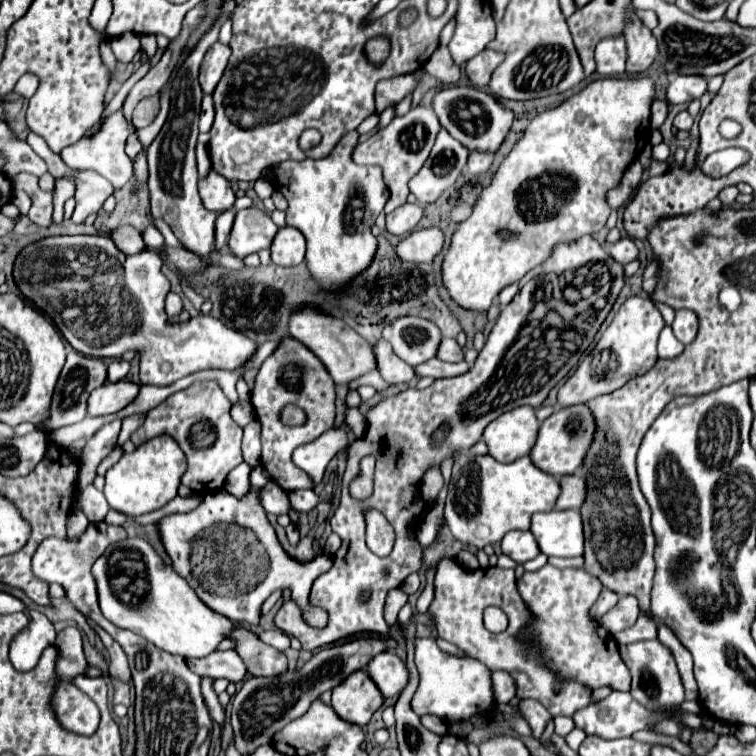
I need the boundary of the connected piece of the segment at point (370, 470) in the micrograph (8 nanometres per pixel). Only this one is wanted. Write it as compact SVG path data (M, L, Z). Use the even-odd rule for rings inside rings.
M365 456L361 460L361 474L359 478L353 480L351 484L351 494L355 498L365 498L371 494L371 486L373 486L373 478L375 471L376 458L374 456ZM367 466L367 468L365 468Z

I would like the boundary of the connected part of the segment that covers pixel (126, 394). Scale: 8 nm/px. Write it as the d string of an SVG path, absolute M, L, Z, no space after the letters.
M131 380L107 382L99 390L91 392L87 400L87 412L89 416L109 416L121 412L127 404L133 402L137 392L139 392L139 384Z

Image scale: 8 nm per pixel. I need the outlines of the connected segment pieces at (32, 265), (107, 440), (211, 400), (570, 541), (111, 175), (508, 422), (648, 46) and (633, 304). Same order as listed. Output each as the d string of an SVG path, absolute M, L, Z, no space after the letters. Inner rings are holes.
M47 236L33 244L27 244L13 264L13 280L21 294L29 298L39 310L43 310L65 340L87 356L95 358L119 358L127 350L135 350L140 356L139 379L142 385L169 386L179 378L207 368L235 370L243 366L257 350L257 344L227 328L215 316L199 314L197 320L169 324L165 314L165 296L169 294L169 280L161 272L163 260L155 250L143 250L135 256L119 252L109 236Z
M121 418L107 422L97 434L93 434L87 442L87 446L81 452L77 484L80 488L93 483L97 475L97 467L100 462L111 452L117 444L117 436L121 430Z
M199 380L185 390L171 394L159 406L151 408L145 414L143 426L131 434L131 442L135 446L141 446L155 436L161 434L171 436L187 456L187 472L183 474L181 482L193 488L195 492L205 494L221 488L225 484L227 474L237 464L243 462L241 456L243 428L233 422L229 410L231 402L223 394L221 386L215 380Z
M551 510L531 518L529 528L547 556L581 556L583 554L583 524L577 510Z
M115 112L107 118L107 122L101 126L101 130L91 136L91 138L83 138L79 140L77 144L71 144L67 146L63 152L61 152L61 158L65 160L65 164L73 170L97 170L99 174L103 174L115 190L121 190L133 176L133 162L129 160L129 156L125 154L123 146L125 146L125 140L133 134L133 126L125 120L123 112Z
M519 406L493 420L485 428L483 440L497 462L513 462L531 452L537 430L539 420L535 418L535 410L531 406Z
M629 6L631 22L625 30L625 42L627 42L627 74L635 76L645 72L655 56L657 56L657 40L653 38L651 30L641 24L641 20L635 16L633 6Z
M639 296L629 298L619 308L613 322L595 344L595 348L579 364L575 374L559 388L559 406L587 404L591 398L613 392L631 378L649 372L657 362L655 346L663 326L665 322L661 318L661 312L655 308L655 304L649 298L639 298Z

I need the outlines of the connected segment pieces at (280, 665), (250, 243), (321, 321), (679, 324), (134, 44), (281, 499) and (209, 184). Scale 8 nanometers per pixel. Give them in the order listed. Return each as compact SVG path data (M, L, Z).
M233 626L229 640L235 642L235 650L247 664L247 672L253 676L279 676L287 670L287 658L283 652L259 640L259 636L243 626Z
M255 206L247 210L239 210L229 236L229 250L231 254L245 258L247 254L269 248L277 230L279 228L273 224L267 212Z
M305 308L291 316L289 332L303 346L311 348L311 352L315 352L315 356L319 356L319 360L325 364L325 368L331 374L331 378L335 380L335 384L349 384L353 378L363 376L369 370L375 370L375 354L373 354L371 344L367 344L353 328L347 328L347 324L343 320L331 318L323 312L311 310L311 308Z
M677 310L673 320L673 332L679 342L691 344L697 336L697 316L691 310Z
M125 32L123 36L113 38L111 48L113 48L113 54L117 58L127 58L127 62L131 62L135 58L135 54L141 49L141 46L139 46L139 34Z
M269 481L259 490L259 500L265 512L275 516L288 514L291 507L288 493L274 481Z
M213 168L209 170L209 174L205 178L199 180L199 194L201 194L205 208L209 208L217 214L233 208L233 202L235 202L235 192L233 192L229 180L219 176Z

